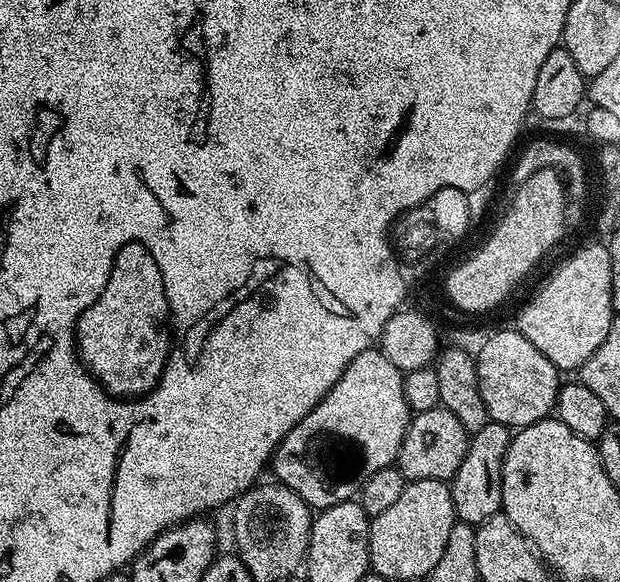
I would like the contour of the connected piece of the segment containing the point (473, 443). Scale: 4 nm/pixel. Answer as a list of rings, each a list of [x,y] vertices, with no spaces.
[[[489,421],[486,427],[482,427],[482,431],[469,436],[466,459],[462,459],[462,467],[458,467],[450,482],[454,511],[457,518],[467,525],[480,525],[490,519],[490,515],[501,512],[502,467],[512,438],[508,426],[497,421]]]

